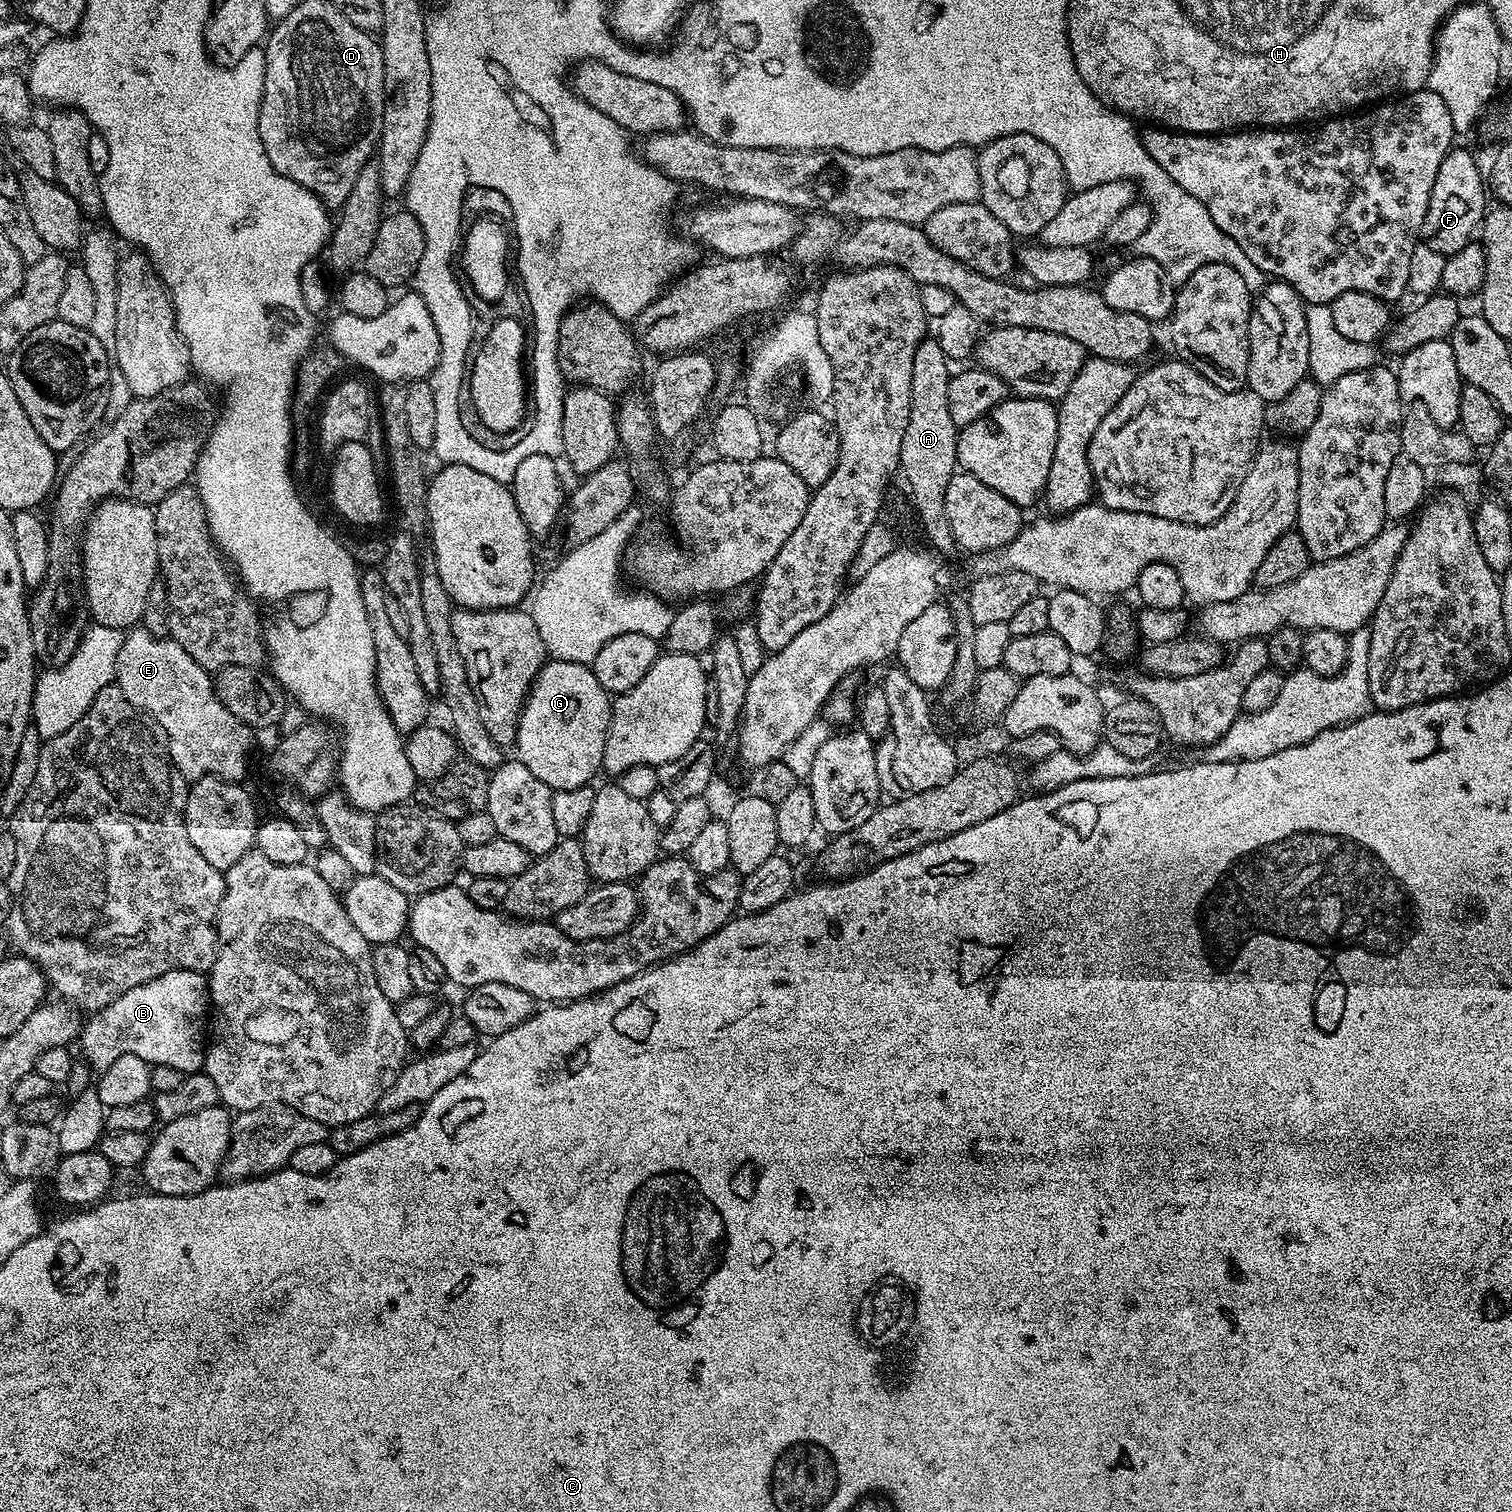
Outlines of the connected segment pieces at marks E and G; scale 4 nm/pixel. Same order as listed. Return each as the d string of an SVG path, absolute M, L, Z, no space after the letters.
M143 626L133 627L125 635L124 641L122 642L122 650L118 650L115 683L119 684L122 694L126 694L126 698L137 710L150 718L154 718L154 722L158 722L158 726L162 726L162 730L168 739L168 749L172 755L172 763L181 772L184 779L189 782L195 782L203 778L203 776L217 776L219 780L240 782L245 779L243 776L248 772L248 759L252 756L252 736L254 736L254 732L253 729L249 728L242 721L239 721L234 714L230 714L226 706L216 697L216 688L213 681L210 673L202 666L198 666L198 662L194 662L194 658L190 658L190 654L186 654L186 650L182 650L182 646L178 646L176 640L150 634Z
M549 659L544 669L536 676L536 681L528 691L524 709L520 711L520 721L514 745L515 759L530 770L541 782L546 782L553 790L574 790L593 783L596 771L601 771L604 762L606 734L610 730L613 697L598 682L591 667L578 662Z

